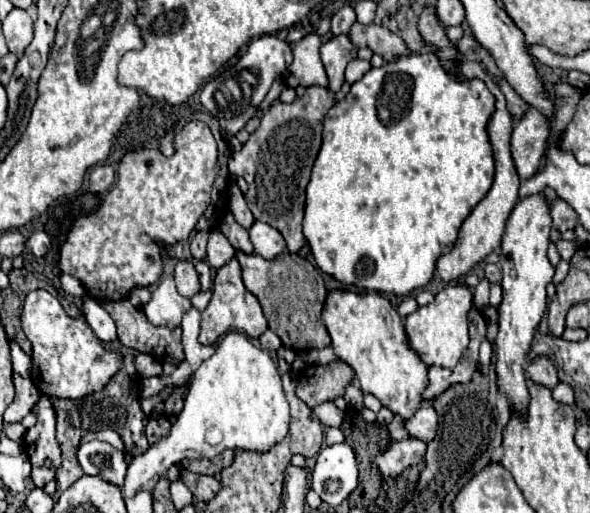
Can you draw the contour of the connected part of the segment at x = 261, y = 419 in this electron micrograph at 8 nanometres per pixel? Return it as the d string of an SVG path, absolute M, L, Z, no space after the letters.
M229 331L217 345L215 353L201 363L189 385L185 407L173 421L169 435L149 445L145 453L129 463L123 497L137 491L153 491L159 477L183 459L213 459L225 449L267 451L289 431L289 403L281 387L277 363L257 347L245 333Z

